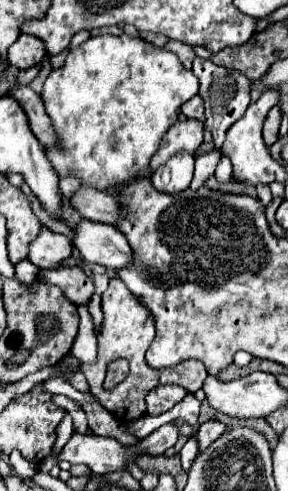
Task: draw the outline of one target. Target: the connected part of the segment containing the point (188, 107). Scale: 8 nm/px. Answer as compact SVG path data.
M195 95L191 101L183 103L181 111L183 111L185 117L193 117L193 119L203 121L203 117L205 117L205 113L203 113L203 111L205 111L205 109L203 109L203 99L201 99L199 95Z

